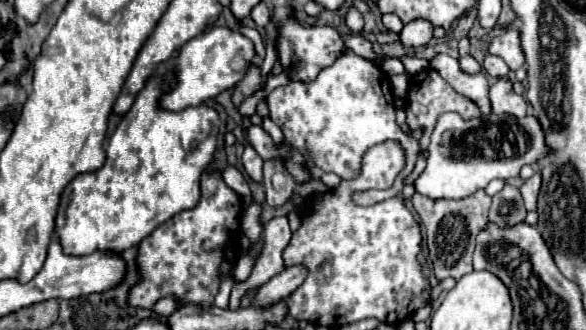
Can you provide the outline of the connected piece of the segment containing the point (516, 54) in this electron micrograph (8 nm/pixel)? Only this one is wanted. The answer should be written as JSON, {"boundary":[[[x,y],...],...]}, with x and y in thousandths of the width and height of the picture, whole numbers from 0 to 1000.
{"boundary":[[[869,85],[862,103],[845,109],[834,133],[834,158],[845,170],[855,170],[872,212],[882,212],[896,194],[896,158],[889,145],[889,109],[886,109],[886,91],[879,91],[879,85]]]}

